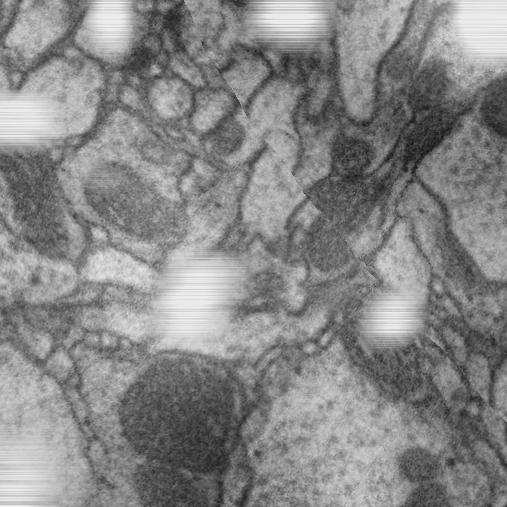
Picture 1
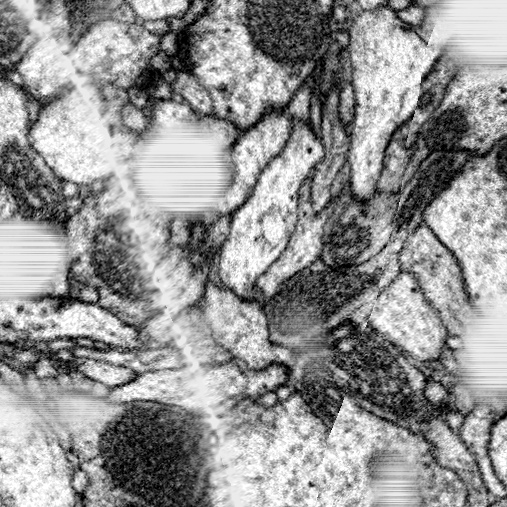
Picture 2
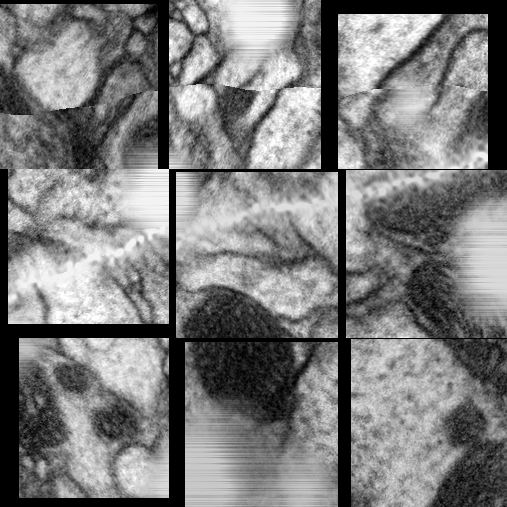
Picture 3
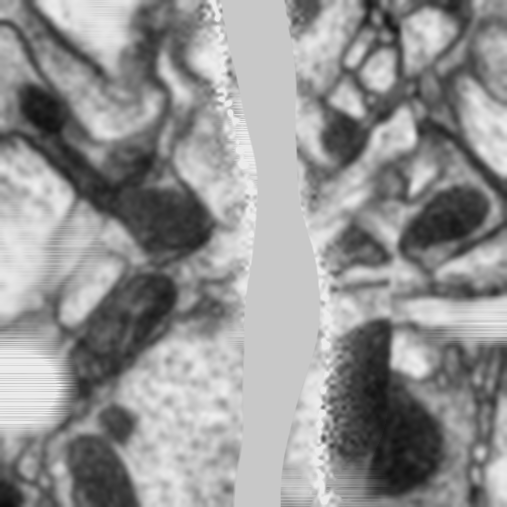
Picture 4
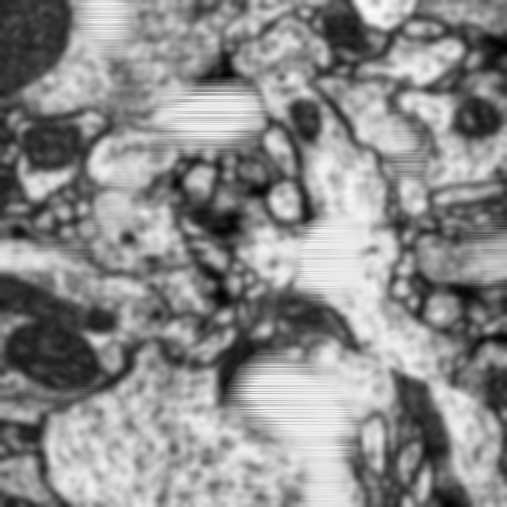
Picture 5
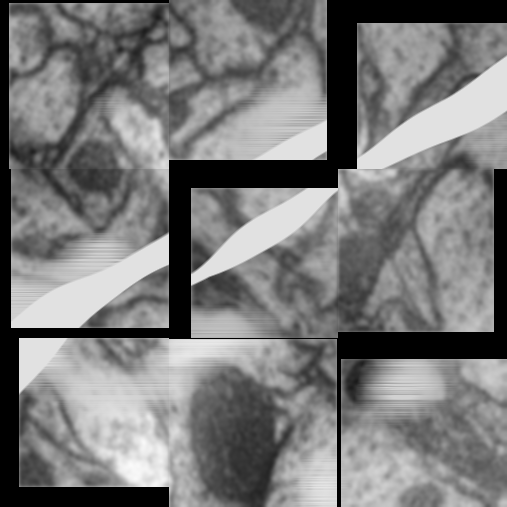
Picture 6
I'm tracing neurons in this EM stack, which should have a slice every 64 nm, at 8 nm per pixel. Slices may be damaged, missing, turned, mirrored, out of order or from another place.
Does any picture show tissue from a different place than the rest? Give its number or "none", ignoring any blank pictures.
5

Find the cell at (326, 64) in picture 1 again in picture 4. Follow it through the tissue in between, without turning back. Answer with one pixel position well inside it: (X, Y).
(158, 21)

